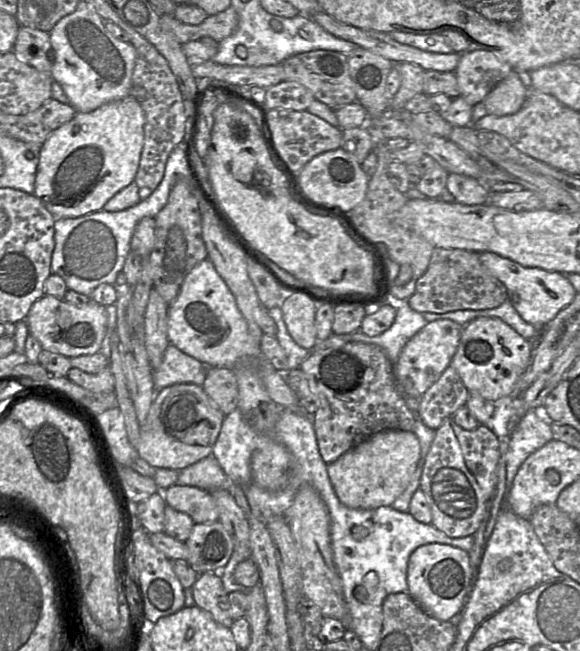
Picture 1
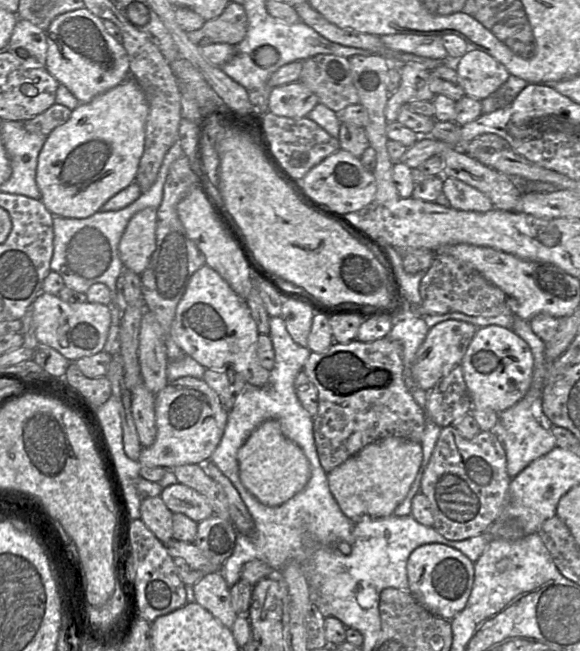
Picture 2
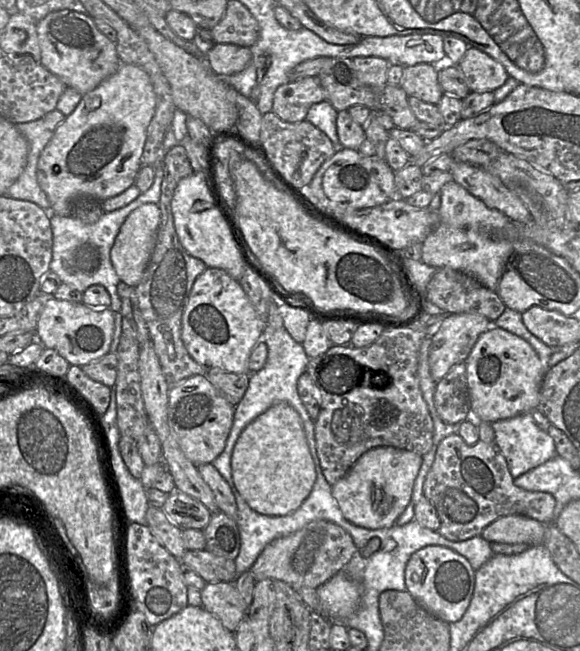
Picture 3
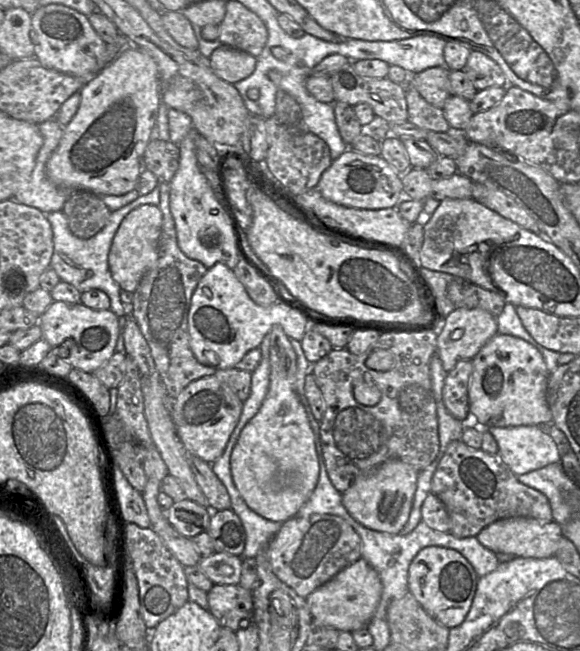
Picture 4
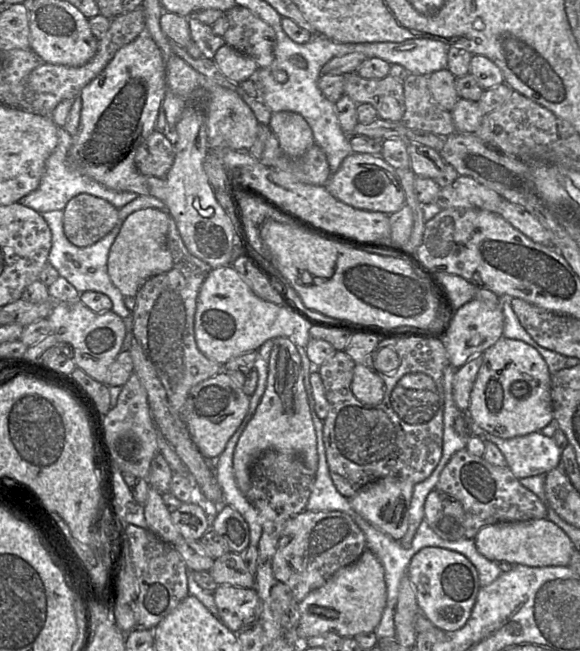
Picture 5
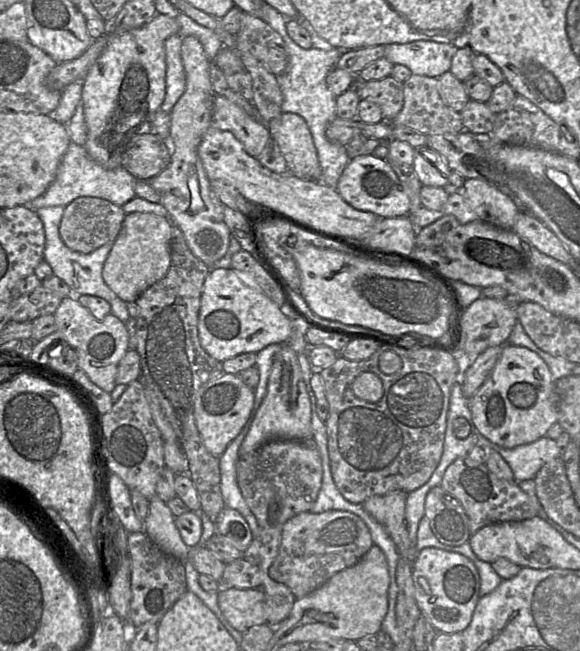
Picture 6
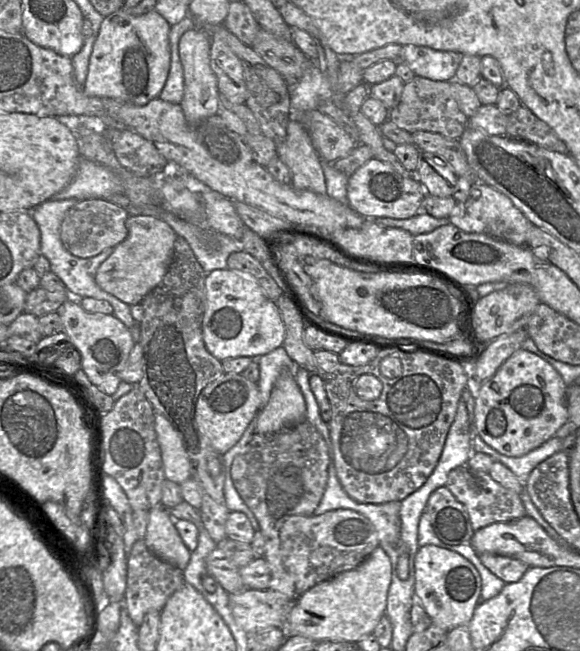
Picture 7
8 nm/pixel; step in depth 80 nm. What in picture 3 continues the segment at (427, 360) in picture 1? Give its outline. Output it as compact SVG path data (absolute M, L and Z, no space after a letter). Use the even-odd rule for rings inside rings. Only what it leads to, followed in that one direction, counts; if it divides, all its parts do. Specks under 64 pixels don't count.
M453 313L448 315L442 321L439 328L431 338L431 346L429 352L430 373L436 383L445 377L454 365L465 362L479 336L491 327L491 323L494 322L491 322L482 315L472 313Z

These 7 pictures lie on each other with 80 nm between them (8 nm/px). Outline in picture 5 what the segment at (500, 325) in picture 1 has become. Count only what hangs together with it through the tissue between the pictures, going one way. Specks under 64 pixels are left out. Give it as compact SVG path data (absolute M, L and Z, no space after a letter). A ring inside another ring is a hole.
M502 337L482 353L482 365L471 391L468 413L479 428L503 439L541 431L554 419L551 377L545 360L535 348L523 341Z

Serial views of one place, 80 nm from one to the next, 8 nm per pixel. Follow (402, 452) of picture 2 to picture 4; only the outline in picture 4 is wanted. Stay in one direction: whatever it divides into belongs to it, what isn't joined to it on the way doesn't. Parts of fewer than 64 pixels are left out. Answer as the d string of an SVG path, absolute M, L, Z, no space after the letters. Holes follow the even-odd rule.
M397 459L389 460L374 470L359 475L342 493L343 506L366 528L399 534L409 518L418 472L410 464Z

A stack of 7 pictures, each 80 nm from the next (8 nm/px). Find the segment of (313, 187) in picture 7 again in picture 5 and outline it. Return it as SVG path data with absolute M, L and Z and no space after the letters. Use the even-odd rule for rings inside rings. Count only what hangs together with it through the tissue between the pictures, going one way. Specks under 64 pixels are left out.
M295 112L272 113L268 126L277 138L282 154L289 158L302 156L315 144L310 126Z

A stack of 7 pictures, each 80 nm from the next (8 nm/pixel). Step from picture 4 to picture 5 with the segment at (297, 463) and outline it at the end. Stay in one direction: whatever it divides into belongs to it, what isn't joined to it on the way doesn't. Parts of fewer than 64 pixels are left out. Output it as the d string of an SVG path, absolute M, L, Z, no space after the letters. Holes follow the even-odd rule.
M288 337L274 338L265 392L253 417L240 435L234 450L234 476L240 491L245 496L252 487L253 464L267 450L294 454L302 459L310 471L317 471L316 434L304 387L301 358L296 345Z

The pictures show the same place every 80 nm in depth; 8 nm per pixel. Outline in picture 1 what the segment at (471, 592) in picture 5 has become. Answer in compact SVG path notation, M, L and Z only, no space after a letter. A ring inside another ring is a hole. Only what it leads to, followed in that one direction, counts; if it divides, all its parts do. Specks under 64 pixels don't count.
M428 543L416 548L407 566L408 593L429 615L442 621L459 617L473 584L473 570L468 552L440 543Z

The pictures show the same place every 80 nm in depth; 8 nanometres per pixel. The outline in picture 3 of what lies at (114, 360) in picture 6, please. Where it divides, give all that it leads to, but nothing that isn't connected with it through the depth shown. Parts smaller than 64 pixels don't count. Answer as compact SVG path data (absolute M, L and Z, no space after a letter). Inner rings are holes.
M53 296L44 299L44 305L35 329L35 338L44 348L54 349L70 365L82 367L110 351L114 333L114 311L108 308L94 308L84 303L58 300Z

